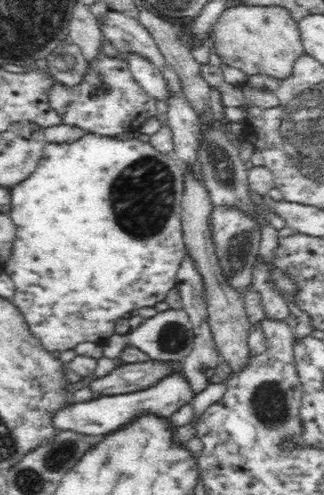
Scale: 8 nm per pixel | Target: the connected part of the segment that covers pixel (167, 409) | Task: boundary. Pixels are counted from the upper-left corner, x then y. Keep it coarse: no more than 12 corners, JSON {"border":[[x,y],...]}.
{"border":[[182,373],[157,385],[66,404],[58,431],[102,436],[143,412],[169,418],[192,403]]}

